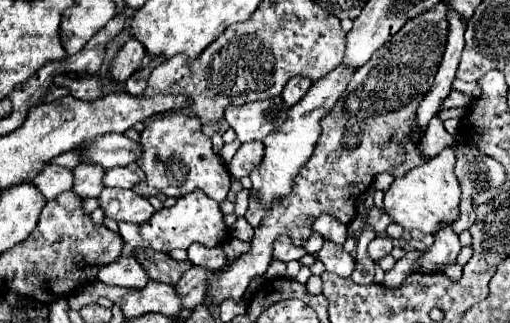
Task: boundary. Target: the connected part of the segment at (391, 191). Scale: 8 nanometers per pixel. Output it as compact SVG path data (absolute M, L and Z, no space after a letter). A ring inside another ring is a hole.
M446 148L426 166L418 166L408 170L402 178L396 178L384 196L384 212L390 214L392 222L400 224L406 232L422 230L424 234L434 234L440 222L454 222L458 218L460 202L460 186L454 178L454 160L454 152Z

